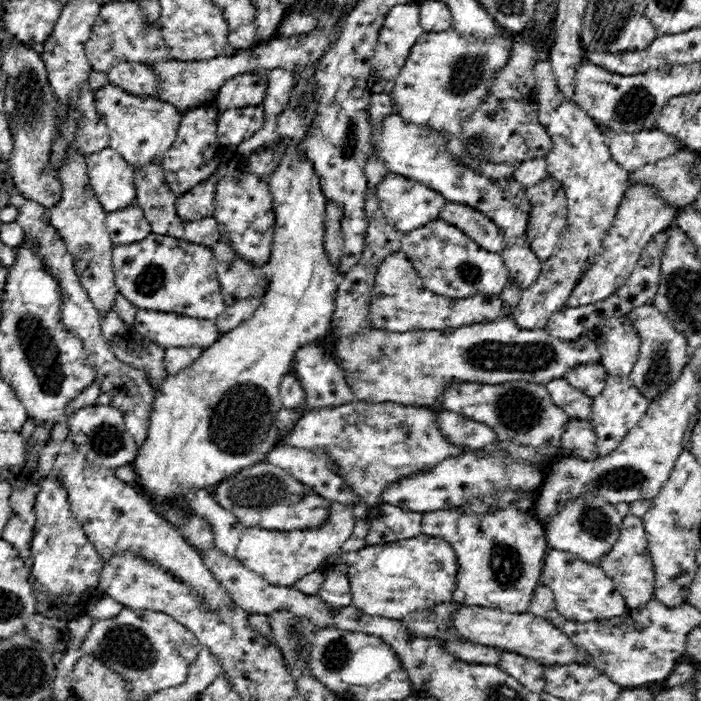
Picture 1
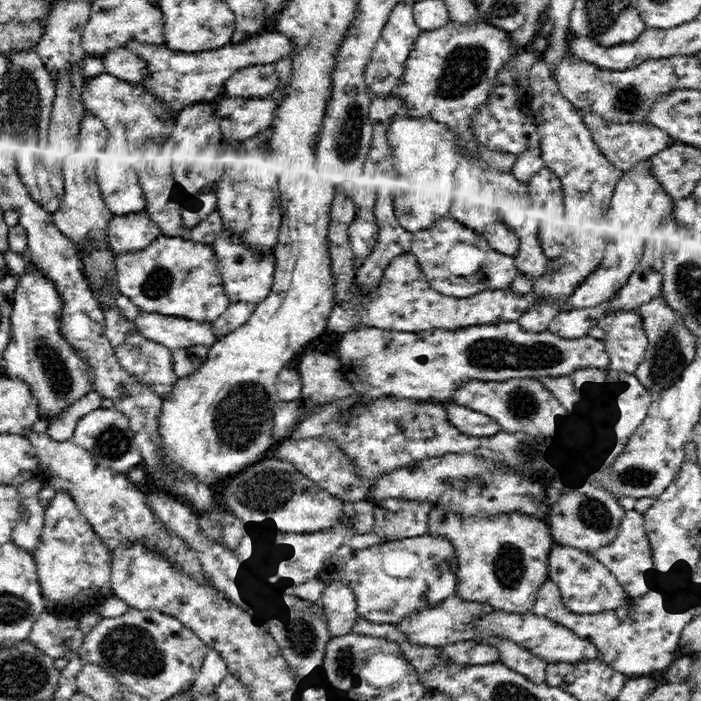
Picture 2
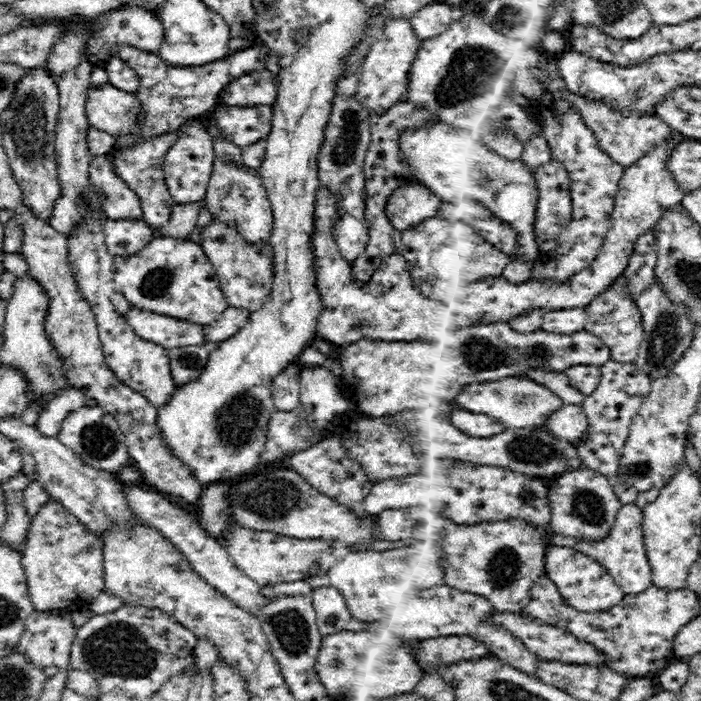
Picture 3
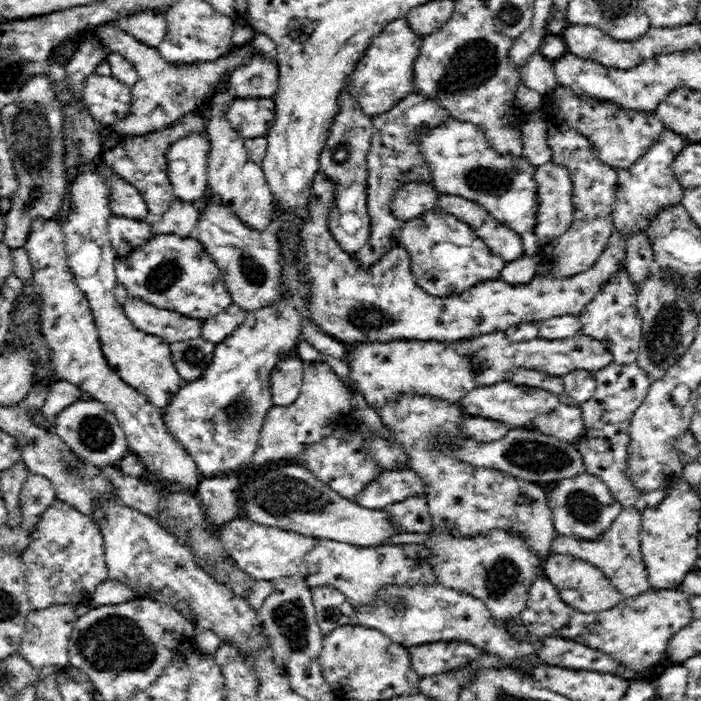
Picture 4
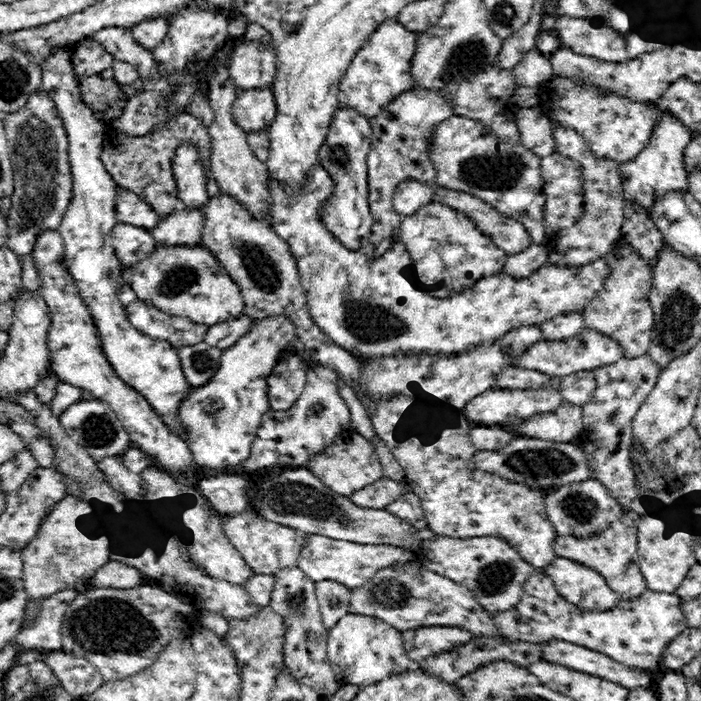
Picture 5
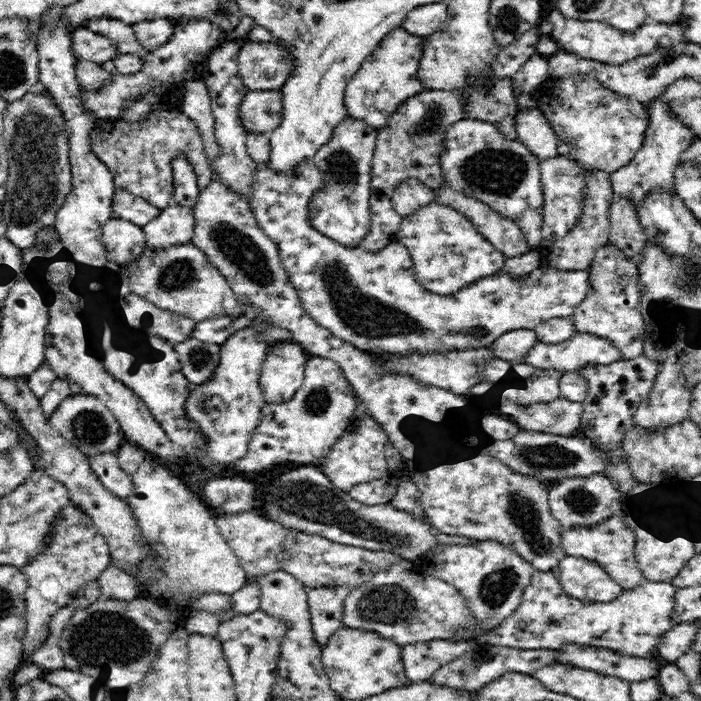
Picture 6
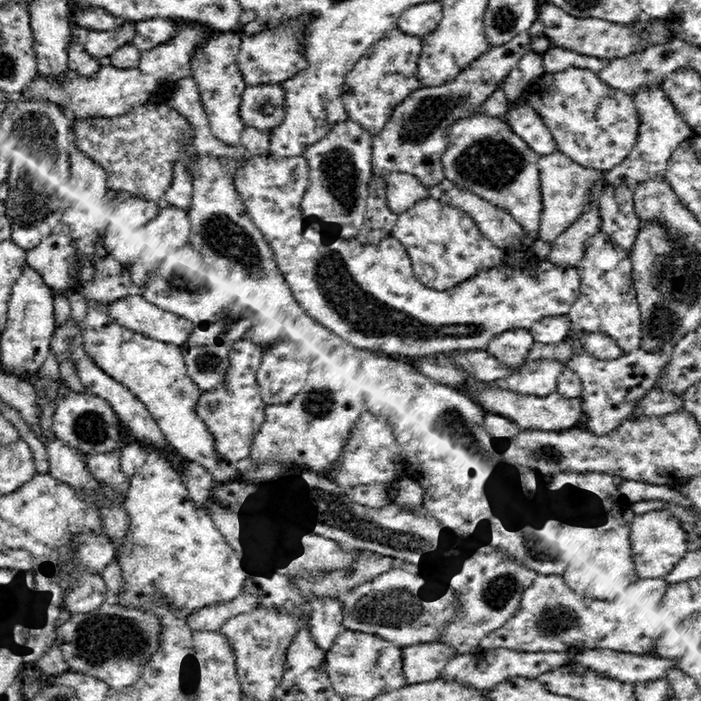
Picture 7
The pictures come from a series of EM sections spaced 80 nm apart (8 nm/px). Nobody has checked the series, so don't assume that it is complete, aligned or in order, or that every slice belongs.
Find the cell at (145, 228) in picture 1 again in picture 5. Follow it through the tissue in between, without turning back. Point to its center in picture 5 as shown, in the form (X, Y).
(133, 245)

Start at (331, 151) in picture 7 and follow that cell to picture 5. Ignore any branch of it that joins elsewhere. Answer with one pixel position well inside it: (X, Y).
(346, 214)

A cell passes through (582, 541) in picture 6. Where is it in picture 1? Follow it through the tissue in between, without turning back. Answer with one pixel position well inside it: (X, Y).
(628, 562)

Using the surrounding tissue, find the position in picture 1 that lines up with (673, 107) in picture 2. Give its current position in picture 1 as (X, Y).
(681, 110)

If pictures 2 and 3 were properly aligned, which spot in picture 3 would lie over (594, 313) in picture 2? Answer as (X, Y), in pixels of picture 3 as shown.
(589, 308)

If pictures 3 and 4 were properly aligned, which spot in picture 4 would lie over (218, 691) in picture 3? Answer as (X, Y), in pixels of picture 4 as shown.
(219, 686)

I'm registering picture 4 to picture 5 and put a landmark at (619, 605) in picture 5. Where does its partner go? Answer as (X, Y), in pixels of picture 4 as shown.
(620, 599)

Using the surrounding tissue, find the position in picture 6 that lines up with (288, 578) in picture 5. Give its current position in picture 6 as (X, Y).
(282, 584)

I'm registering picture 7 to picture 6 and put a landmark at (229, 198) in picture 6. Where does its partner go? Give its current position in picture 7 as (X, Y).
(226, 195)

